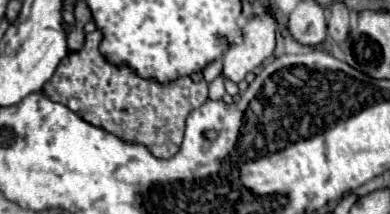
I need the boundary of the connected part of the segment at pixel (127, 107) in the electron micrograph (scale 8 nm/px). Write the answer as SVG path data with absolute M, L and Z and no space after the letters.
M100 30L87 33L84 48L68 52L50 82L42 86L42 94L50 96L54 102L66 102L66 106L72 112L78 112L86 122L100 126L122 140L148 144L150 152L158 158L172 158L182 144L186 116L208 100L206 80L194 82L190 76L180 76L160 84L154 78L142 78L126 64L108 64L100 52L100 42Z

